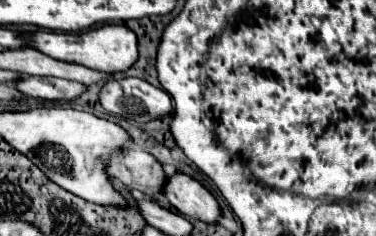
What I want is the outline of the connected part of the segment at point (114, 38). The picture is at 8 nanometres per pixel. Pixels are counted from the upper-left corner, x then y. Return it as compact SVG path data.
M103 25L97 29L89 29L85 33L53 33L53 31L35 31L25 37L33 49L39 49L45 55L51 55L61 61L79 63L97 71L115 73L127 71L139 57L137 51L137 35L125 25Z

